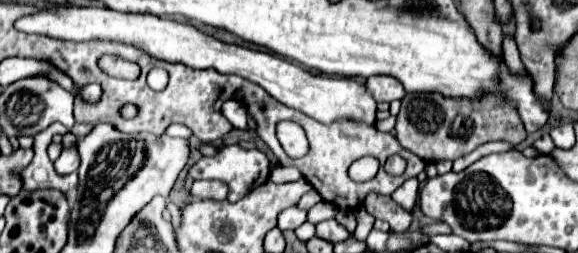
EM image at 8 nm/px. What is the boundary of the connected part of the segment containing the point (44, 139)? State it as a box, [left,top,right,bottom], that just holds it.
[20,123,78,193]

